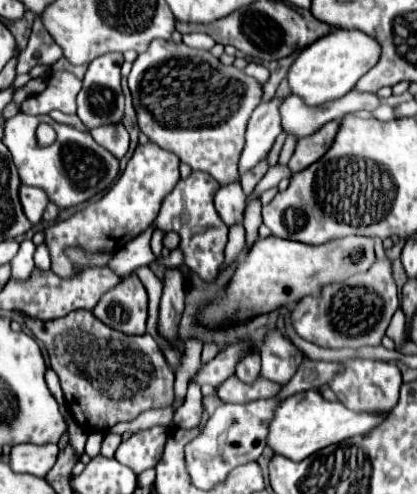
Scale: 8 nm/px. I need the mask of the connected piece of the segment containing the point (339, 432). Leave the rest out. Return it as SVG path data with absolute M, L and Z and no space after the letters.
M315 389L301 391L301 393L287 397L277 407L277 413L273 417L273 425L269 429L267 445L275 453L281 453L291 461L303 461L305 457L309 457L311 453L323 449L327 445L341 443L341 441L351 439L355 435L367 435L369 431L379 427L387 419L387 415L389 413L381 413L381 411L377 411L377 413L355 413L355 411L347 409L341 401L323 399L321 393Z

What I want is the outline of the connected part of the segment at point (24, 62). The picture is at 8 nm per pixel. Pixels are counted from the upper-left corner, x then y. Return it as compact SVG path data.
M35 15L33 31L29 37L29 45L19 53L17 63L17 75L31 71L35 65L53 65L63 57L63 51L59 45L55 45L55 39L49 35L45 25L41 23L41 15Z

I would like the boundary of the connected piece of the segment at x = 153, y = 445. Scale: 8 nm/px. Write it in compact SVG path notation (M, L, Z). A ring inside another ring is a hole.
M163 425L137 431L129 439L121 441L121 445L115 451L115 459L131 467L139 475L145 469L151 469L157 465L157 461L161 459L165 441L167 441L167 427Z

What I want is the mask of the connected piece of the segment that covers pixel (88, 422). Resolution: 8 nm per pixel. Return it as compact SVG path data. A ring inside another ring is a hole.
M73 311L61 319L39 321L25 315L27 329L49 353L73 419L89 431L107 431L119 421L133 421L141 411L173 403L175 371L149 335L125 335L101 323L91 311Z

